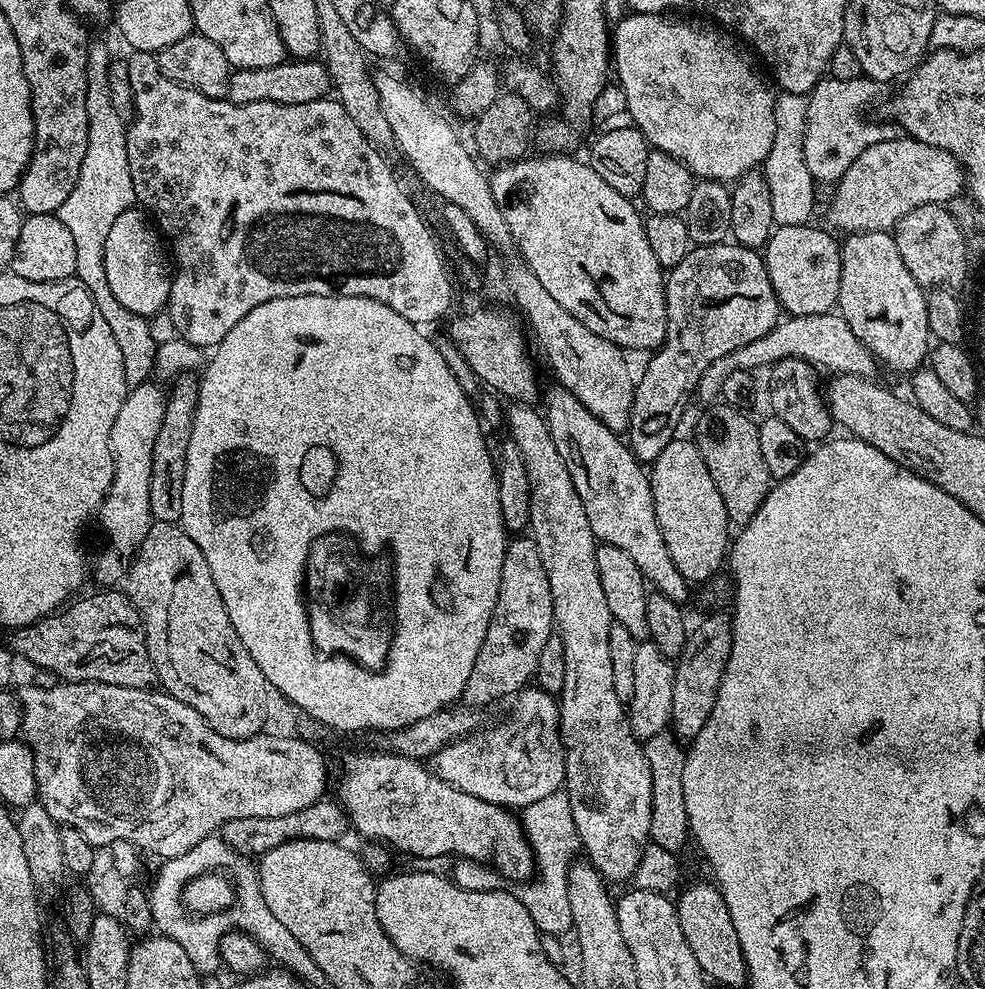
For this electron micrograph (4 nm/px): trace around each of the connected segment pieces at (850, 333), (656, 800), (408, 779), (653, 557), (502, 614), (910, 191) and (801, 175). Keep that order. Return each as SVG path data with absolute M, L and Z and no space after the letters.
M835 311L809 316L788 316L781 319L776 327L769 330L764 337L749 342L746 346L740 346L738 350L733 350L730 354L723 355L722 358L714 358L714 362L710 362L710 366L706 366L706 370L702 370L698 378L694 393L695 399L700 399L701 405L704 406L715 405L721 399L722 382L726 382L730 374L755 373L756 368L767 369L791 356L805 360L810 365L819 366L821 369L822 367L829 368L829 373L841 376L854 374L863 380L876 380L882 370L872 351L857 338L854 330L850 330L843 316Z
M664 729L646 740L642 747L651 770L652 810L649 839L667 852L681 853L681 849L690 840L685 799L682 796L682 779L687 756L685 747L669 729Z
M384 750L360 752L357 756L348 756L344 760L344 773L340 776L340 796L338 803L348 815L348 823L356 828L368 842L383 842L397 853L409 852L412 856L421 856L432 860L435 856L448 856L461 860L476 860L480 864L489 864L500 873L505 881L524 882L533 875L536 859L532 857L532 847L523 823L516 820L511 811L501 804L482 802L474 794L466 794L450 786L436 775L431 767L421 761L394 756Z
M559 382L553 388L543 389L542 415L548 423L550 438L554 438L554 446L558 454L562 454L562 462L566 462L566 470L570 470L570 478L574 481L574 490L578 490L578 498L582 498L582 506L586 509L586 518L590 518L590 530L594 530L597 541L601 544L618 546L642 570L645 581L655 591L673 602L684 602L689 599L689 581L678 574L678 566L670 558L666 550L666 542L662 542L662 530L658 530L658 518L654 514L654 498L652 497L652 481L645 465L636 459L632 449L617 433L598 422L596 418L580 402L570 394Z
M520 534L508 541L498 602L482 650L478 650L478 658L474 658L474 670L470 670L470 678L464 687L463 703L473 710L481 710L503 696L515 697L535 677L538 657L546 647L546 638L552 635L554 621L546 566L542 566L538 546L531 535Z
M907 134L897 135L894 140L874 142L854 162L850 162L850 170L835 181L836 193L832 203L827 205L828 220L833 224L833 229L841 228L844 234L853 232L887 232L895 229L896 223L910 210L918 210L918 206L939 204L946 206L954 197L961 195L966 188L966 170L946 150L938 146L930 146L926 142L918 142L913 136Z
M781 93L775 102L774 143L764 159L762 175L770 190L772 216L775 225L802 225L812 217L816 208L814 186L816 181L807 169L805 158L805 132L808 102L805 95Z

